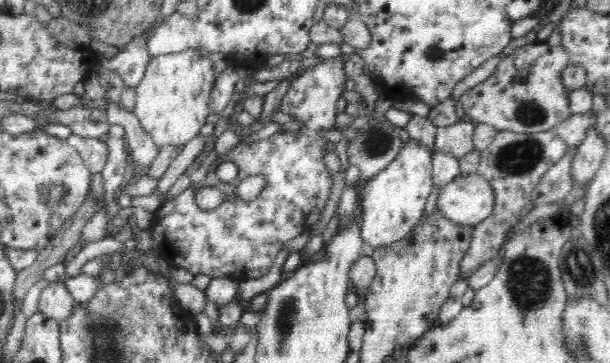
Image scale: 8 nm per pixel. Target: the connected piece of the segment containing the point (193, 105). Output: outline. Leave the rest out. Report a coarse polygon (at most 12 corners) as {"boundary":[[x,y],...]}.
{"boundary":[[196,49],[151,57],[133,112],[158,150],[199,134],[216,77]]}

